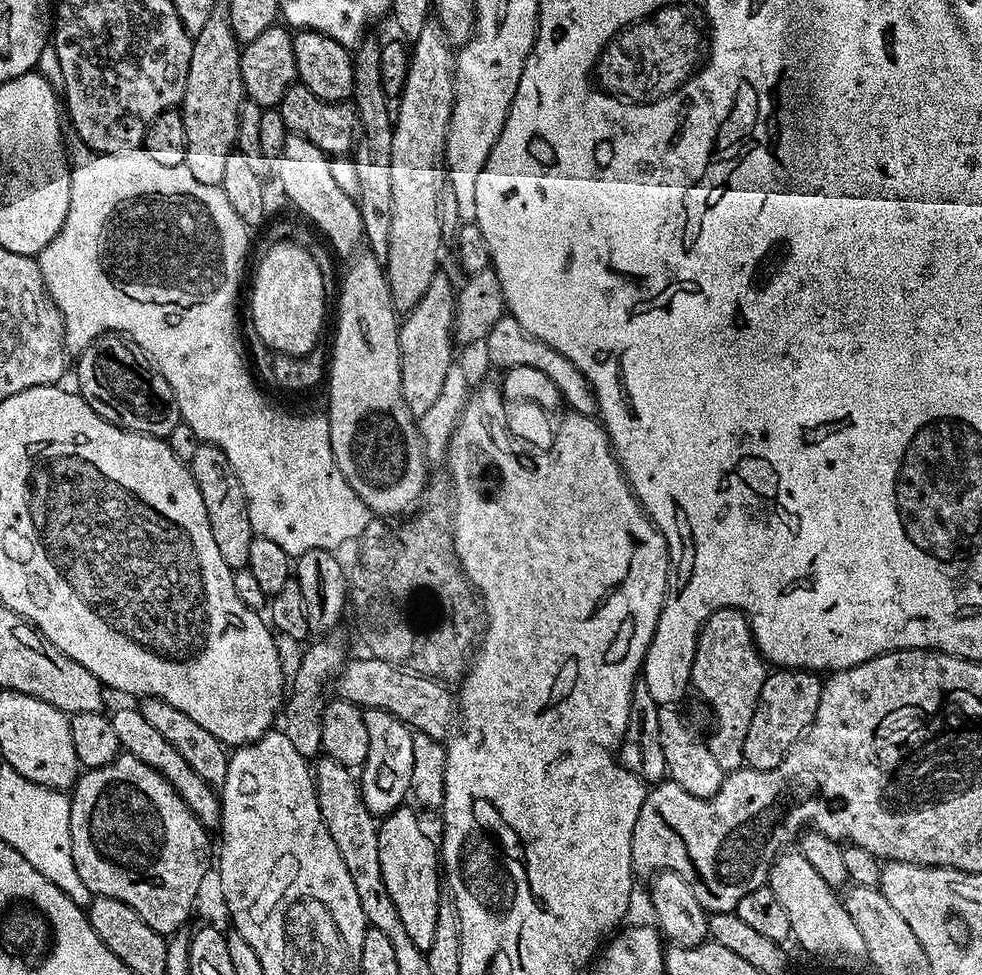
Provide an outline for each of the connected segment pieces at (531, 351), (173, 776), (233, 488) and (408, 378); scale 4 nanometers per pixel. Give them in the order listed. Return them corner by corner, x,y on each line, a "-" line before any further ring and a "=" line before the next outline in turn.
505,314
498,318
498,322
494,322
494,326
488,331
486,337
487,344
488,356
500,367
500,370
507,370
514,366
530,366
533,370
546,374
546,378
550,378
550,382
554,382
554,386
558,386
561,401
565,405
568,404
567,407
571,411
583,416
597,415
596,396
582,372
578,370
578,366
574,366
574,362
570,362
570,358
562,358
562,354
558,354
558,350
546,346
546,342
526,334
522,330
522,325
512,316
=
120,708
116,713
111,713
110,719
114,726
114,734
118,734
120,747
127,755
146,762
146,766
163,774
174,791
180,795
180,799
188,805
188,809
200,819
201,824
205,826
220,824
220,802
217,793
205,780
198,778
194,770
190,770
186,758
182,758
182,754
178,754
178,750
174,750
174,746
170,746
170,742
166,742
166,738
162,738
158,730
154,730
154,726
143,711
140,713
136,708
=
202,442
194,453
190,467
194,482
202,494
202,502
206,502
206,518
210,518
210,530
214,530
214,542
222,553
222,562
233,570
247,568
254,533
250,526
248,499
242,490
242,482
238,482
238,474
234,474
234,466
230,466
230,458
226,458
218,446
=
437,274
432,279
430,290
422,294
420,301
412,307
411,312
403,317
399,325
398,346
400,347
400,373
402,374
402,398
406,398
406,406
414,418
419,418
430,406
437,401
445,383
446,370
454,365
452,348
454,349
454,337
452,334
452,319
456,313
456,292
448,285
444,274

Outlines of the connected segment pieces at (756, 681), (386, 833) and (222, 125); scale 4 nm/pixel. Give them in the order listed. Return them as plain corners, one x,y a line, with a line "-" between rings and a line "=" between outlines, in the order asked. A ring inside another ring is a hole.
719,608
714,610
714,614
710,614
710,618
700,627
700,635
696,637
691,670
691,687
696,687
697,694
708,703
708,708
712,711
712,736
707,737
710,754
714,754
718,766
722,766
725,774
737,772
739,768
745,767
746,730
750,730
750,718
754,718
758,694
762,694
764,680
770,671
769,665
760,655
756,640
752,636
752,628
744,613
737,608
=
408,806
395,808
379,821
378,866
382,866
382,878
394,910
402,922
410,942
418,950
428,952
438,923
439,906
442,903
442,868
438,863
438,844
424,833
420,820
=
217,2
212,7
210,18
206,18
206,26
202,26
202,30
195,33
190,54
190,70
186,74
186,90
182,101
182,115
186,126
186,158
183,164
190,170
190,174
194,174
194,178
198,178
198,182
206,182
206,186
220,185
226,158
230,158
230,154
236,148
240,105
246,99
240,77
241,47
228,21
227,3

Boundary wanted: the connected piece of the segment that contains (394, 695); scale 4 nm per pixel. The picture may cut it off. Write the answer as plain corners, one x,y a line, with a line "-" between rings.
349,659
334,677
334,692
339,699
356,704
360,709
377,708
403,720
409,728
424,732
438,741
449,735
448,727
454,724
454,696
447,692
445,685
431,676
420,676
399,668
385,660

